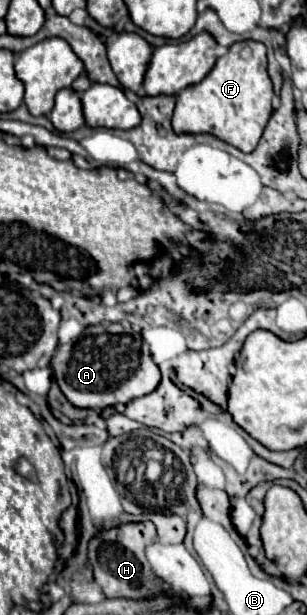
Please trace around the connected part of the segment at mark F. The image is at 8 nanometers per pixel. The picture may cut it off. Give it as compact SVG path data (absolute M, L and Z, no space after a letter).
M255 40L237 42L215 62L213 70L201 82L179 92L173 114L173 130L177 134L207 132L243 152L251 152L255 150L273 112L273 94L273 84L267 74L265 46Z

